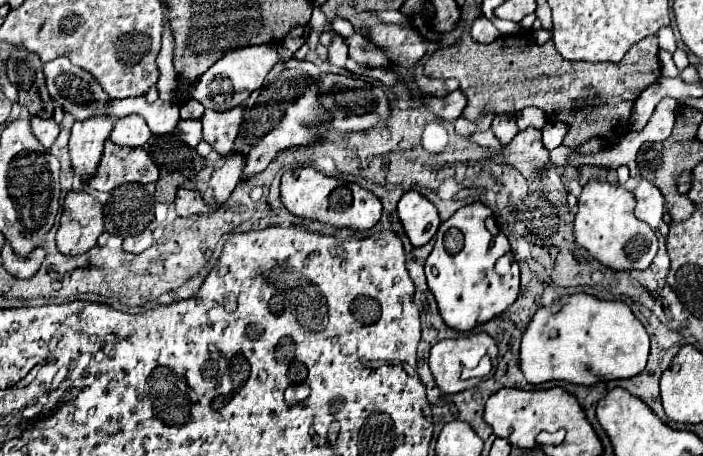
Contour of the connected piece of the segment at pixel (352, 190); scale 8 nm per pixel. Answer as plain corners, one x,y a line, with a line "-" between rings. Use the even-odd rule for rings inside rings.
312,167
288,169
282,175
282,203
298,217
330,223
334,227
352,227
356,231
372,229
382,217
382,201
372,191
360,187
354,181
326,177

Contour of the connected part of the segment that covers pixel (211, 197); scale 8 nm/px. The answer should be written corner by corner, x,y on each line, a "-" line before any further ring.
230,153
222,159
222,163
224,165
214,171
210,187
204,193
204,203
210,207
222,207
232,195
242,175
242,157
238,157
238,153

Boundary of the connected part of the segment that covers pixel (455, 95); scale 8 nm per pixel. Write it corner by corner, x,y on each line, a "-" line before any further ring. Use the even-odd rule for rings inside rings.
458,89
458,91
452,91
448,97
444,97
444,99
432,99
432,97
422,97
424,99
424,103
426,103
426,107
434,113
434,115
438,115
438,117
442,117
442,119
446,119
446,121
454,121
454,119
458,119
460,115
462,115
462,111
464,111
464,107
466,107
466,95

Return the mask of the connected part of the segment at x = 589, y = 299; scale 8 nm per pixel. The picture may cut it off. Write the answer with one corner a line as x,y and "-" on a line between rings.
588,293
566,295
556,303
560,305
558,311
540,307
522,335
520,371
528,383
568,381
574,385
594,385
630,379
644,371
650,353
650,337
626,303
604,301

